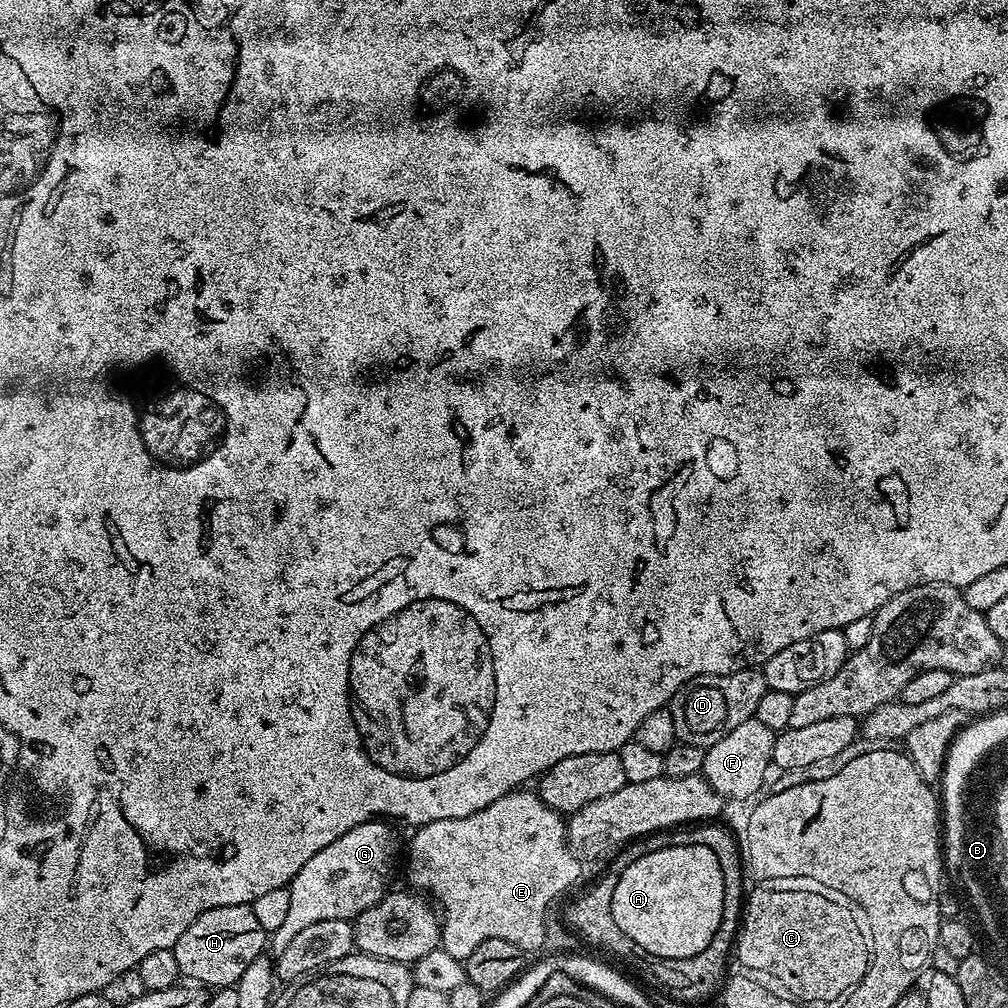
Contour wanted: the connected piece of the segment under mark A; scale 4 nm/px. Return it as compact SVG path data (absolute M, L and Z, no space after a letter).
M702 845L670 846L643 855L618 878L618 886L614 886L612 917L620 927L620 933L633 945L636 943L644 954L661 960L681 960L710 946L710 938L714 938L714 930L718 930L718 922L722 922L725 899L722 866L714 848Z

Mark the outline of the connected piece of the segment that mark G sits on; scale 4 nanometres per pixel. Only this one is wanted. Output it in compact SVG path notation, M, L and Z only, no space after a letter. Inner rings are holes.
M367 820L324 846L298 870L288 886L289 908L282 926L270 934L269 953L282 955L300 930L315 922L353 920L387 895L387 884L398 854L398 838L385 821Z

